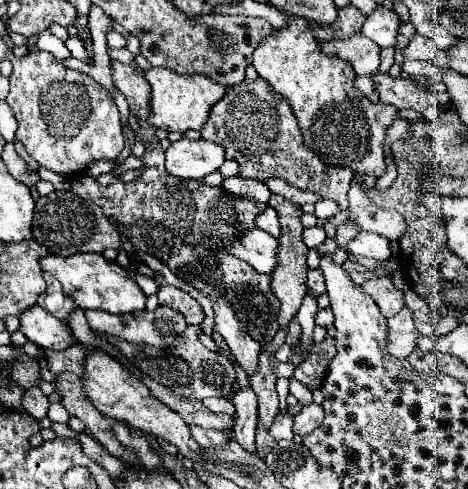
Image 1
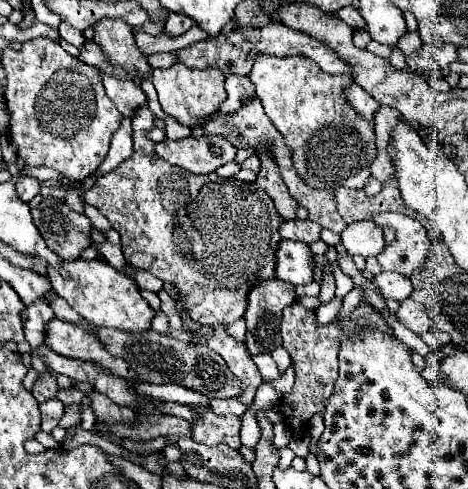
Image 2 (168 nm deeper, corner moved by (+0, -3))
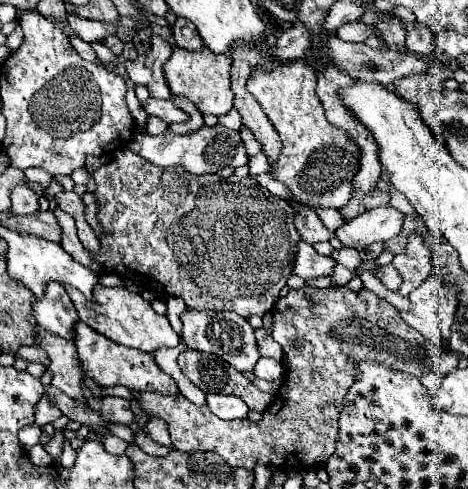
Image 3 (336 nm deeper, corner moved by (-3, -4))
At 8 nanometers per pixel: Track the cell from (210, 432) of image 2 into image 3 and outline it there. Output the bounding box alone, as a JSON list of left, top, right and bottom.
[136,287,446,471]

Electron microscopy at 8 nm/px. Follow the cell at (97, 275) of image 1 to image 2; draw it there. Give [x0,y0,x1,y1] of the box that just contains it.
[47,258,155,332]

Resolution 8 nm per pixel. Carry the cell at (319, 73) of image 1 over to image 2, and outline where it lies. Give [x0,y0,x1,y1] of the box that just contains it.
[249,54,377,188]

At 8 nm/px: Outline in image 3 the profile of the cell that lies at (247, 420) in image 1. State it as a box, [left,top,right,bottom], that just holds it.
[180,309,260,371]

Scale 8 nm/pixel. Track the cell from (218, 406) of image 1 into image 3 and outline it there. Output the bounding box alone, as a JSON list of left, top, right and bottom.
[206,395,248,419]

